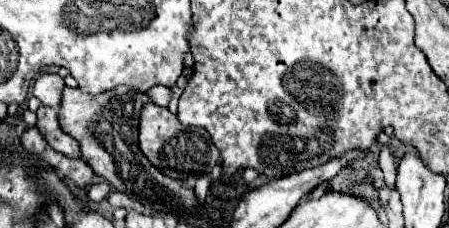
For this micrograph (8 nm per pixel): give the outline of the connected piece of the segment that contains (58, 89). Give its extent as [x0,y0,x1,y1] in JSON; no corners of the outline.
[33,74,65,108]

